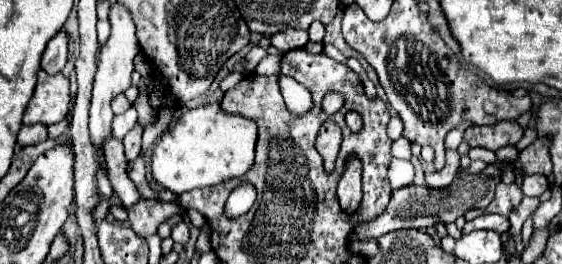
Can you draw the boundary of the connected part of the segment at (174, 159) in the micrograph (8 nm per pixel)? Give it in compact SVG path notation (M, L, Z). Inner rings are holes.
M219 102L185 110L177 122L163 132L151 156L153 178L173 194L193 188L221 184L223 180L245 176L255 160L257 124L245 116L229 116Z

